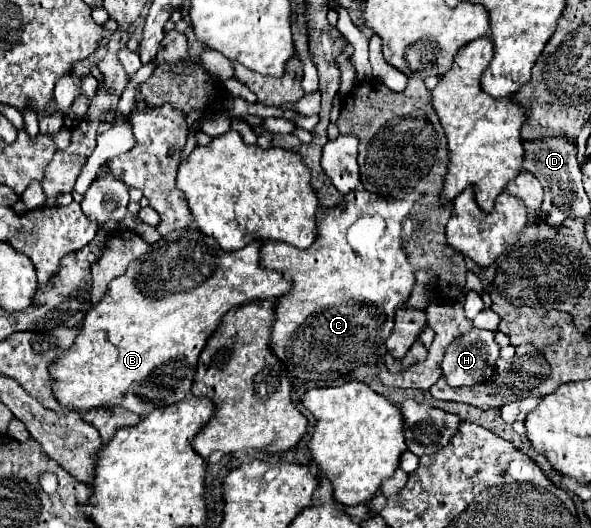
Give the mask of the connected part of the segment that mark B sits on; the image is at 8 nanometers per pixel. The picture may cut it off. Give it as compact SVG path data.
M194 226L162 236L122 276L110 282L104 298L84 316L74 344L50 366L48 374L58 404L76 412L88 412L100 406L124 406L134 414L146 416L154 408L164 408L190 396L198 352L202 352L218 320L232 308L254 300L276 298L290 290L290 282L284 276L260 268L260 246L262 242L252 242L242 250L222 252L216 240L202 236Z

